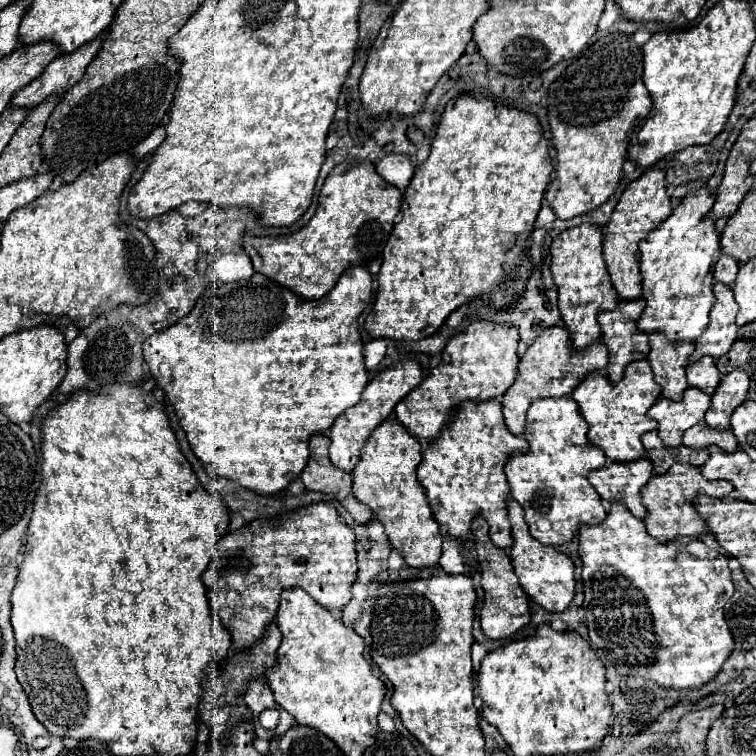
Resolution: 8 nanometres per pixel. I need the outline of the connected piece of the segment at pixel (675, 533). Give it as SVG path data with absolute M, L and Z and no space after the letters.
M675 463L665 475L655 475L649 479L649 483L641 489L641 499L643 505L647 509L647 517L643 519L647 533L651 537L655 537L661 543L673 541L675 537L699 537L701 533L707 533L707 523L701 519L701 515L693 509L691 503L687 503L685 499L695 499L700 495L706 495L713 498L728 497L729 493L733 491L733 485L727 481L709 481L705 479L695 465L689 463Z

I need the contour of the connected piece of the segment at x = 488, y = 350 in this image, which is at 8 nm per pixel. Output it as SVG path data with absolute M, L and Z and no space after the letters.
M473 321L465 331L453 335L449 343L443 349L441 363L431 369L431 373L415 387L411 393L407 393L395 407L395 417L401 425L411 431L417 439L433 439L439 435L441 427L447 423L447 415L453 413L459 401L485 401L485 399L497 399L501 397L507 387L511 387L515 375L517 375L517 343L519 343L519 331L513 323L491 323L491 321Z

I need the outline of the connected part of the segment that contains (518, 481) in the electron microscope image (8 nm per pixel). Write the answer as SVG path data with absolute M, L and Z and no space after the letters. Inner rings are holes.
M569 395L537 399L527 411L523 433L529 449L527 453L511 455L505 463L511 497L523 507L529 533L543 545L559 547L573 539L579 525L599 525L607 517L599 493L587 481L589 471L603 467L607 457L599 447L589 443L587 429L587 421ZM541 519L547 519L551 529L537 529Z

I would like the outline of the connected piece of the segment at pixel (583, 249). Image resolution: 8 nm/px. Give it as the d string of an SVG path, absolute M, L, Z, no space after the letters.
M581 223L573 229L567 229L551 243L551 273L559 291L559 311L577 349L583 349L601 337L597 311L613 309L619 303L617 291L603 261L601 247L603 229L591 223Z

